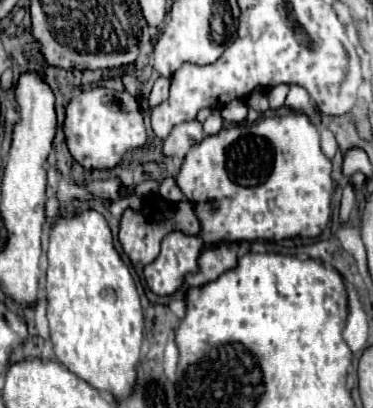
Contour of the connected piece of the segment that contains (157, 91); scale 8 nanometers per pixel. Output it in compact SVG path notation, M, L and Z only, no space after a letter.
M165 77L158 78L153 85L153 91L149 93L149 107L155 107L166 101L169 97L170 79Z

